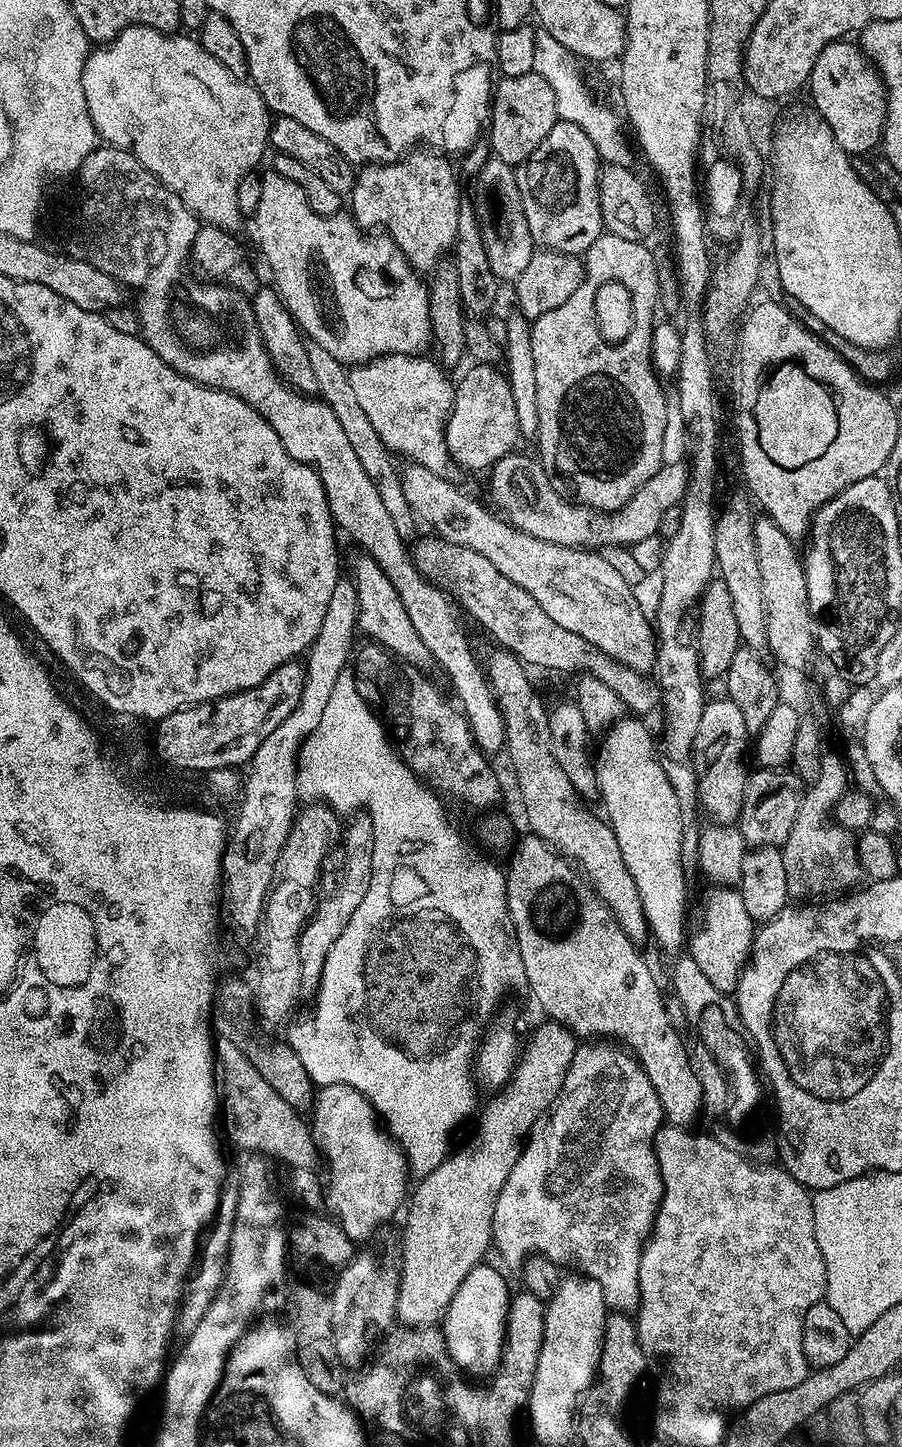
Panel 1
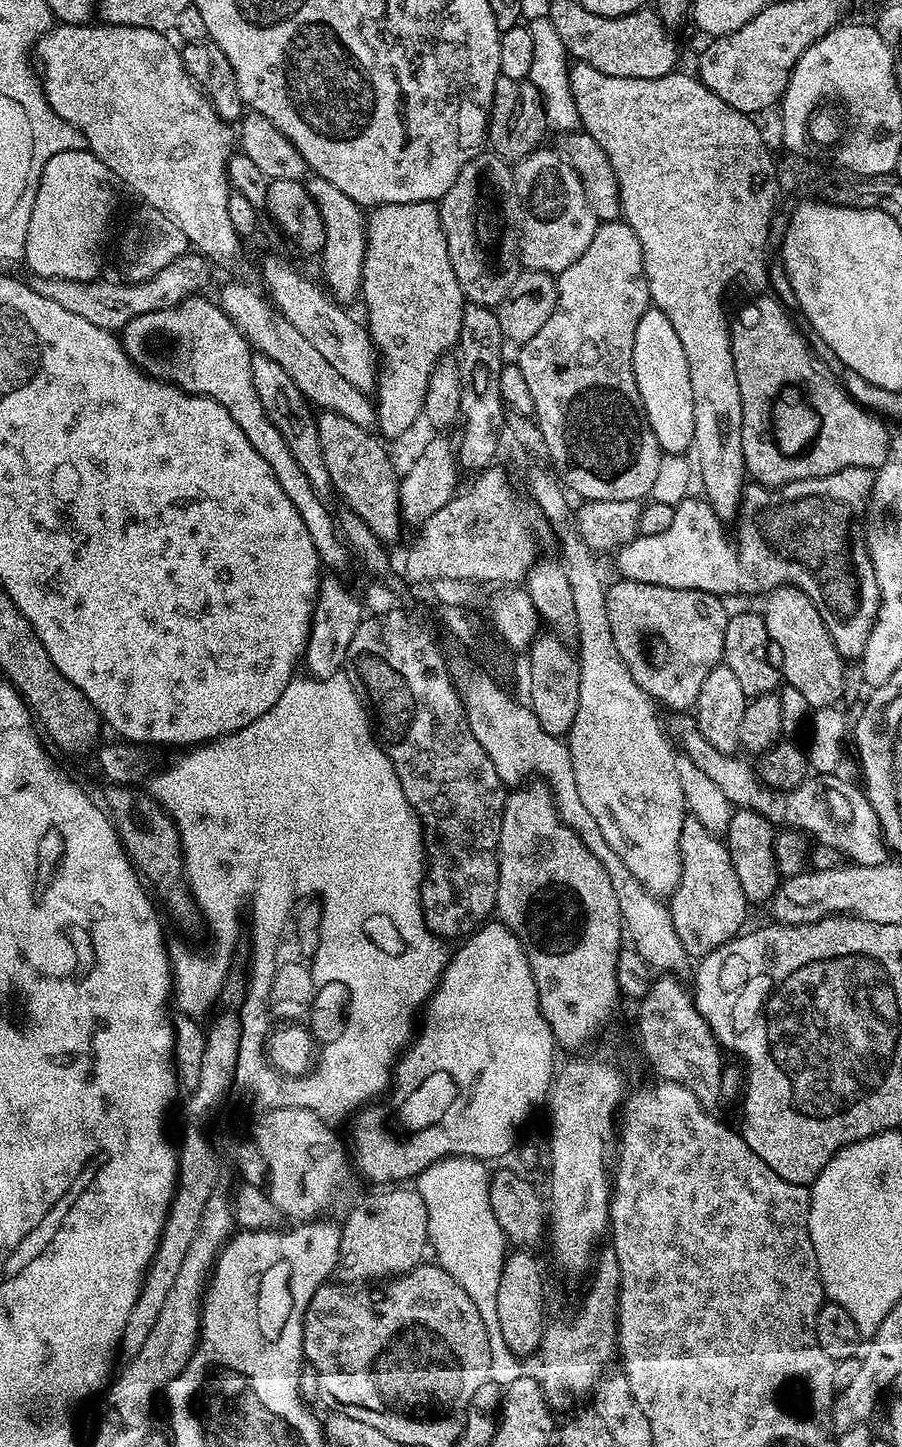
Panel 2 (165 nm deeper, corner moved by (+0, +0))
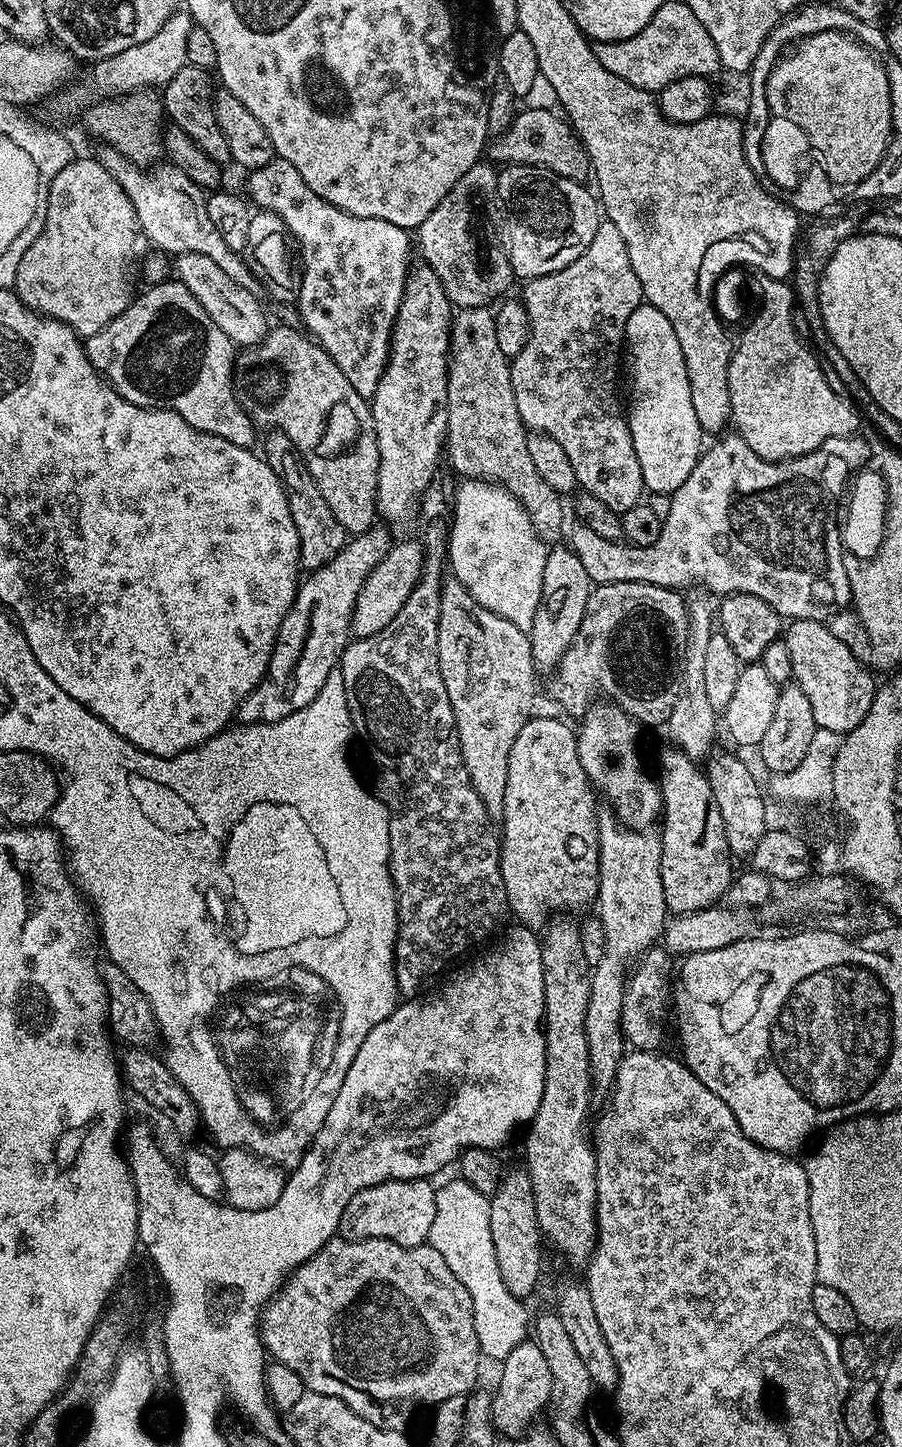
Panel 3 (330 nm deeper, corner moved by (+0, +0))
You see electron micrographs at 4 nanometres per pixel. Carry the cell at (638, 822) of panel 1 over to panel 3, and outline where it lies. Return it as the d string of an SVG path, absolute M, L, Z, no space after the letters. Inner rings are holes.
M603 702L604 704L593 703L588 711L584 713L578 724L576 733L576 749L578 758L582 762L582 770L586 770L593 787L599 792L603 792L615 802L617 817L629 827L646 828L655 819L659 819L663 811L661 802L660 786L657 779L644 770L644 760L640 757L640 748L636 743L640 740L641 725L627 716L617 704Z

